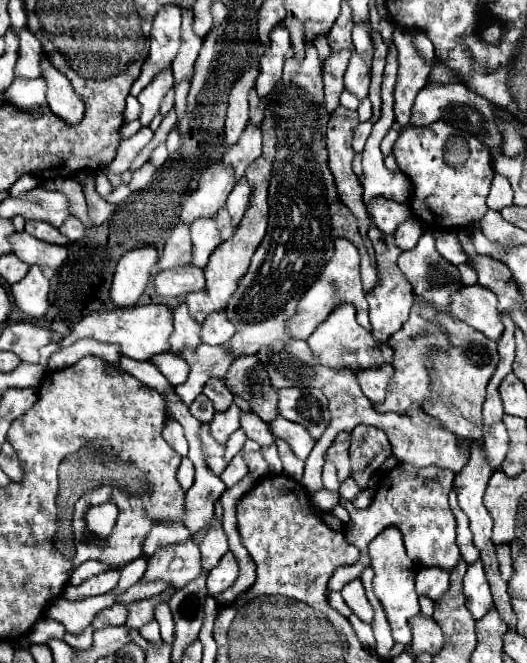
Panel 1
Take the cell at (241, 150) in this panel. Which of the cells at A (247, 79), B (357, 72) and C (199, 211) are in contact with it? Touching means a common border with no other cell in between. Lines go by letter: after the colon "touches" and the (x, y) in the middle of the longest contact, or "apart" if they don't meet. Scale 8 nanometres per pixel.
A: touches (239, 136)
B: apart
C: touches (230, 168)

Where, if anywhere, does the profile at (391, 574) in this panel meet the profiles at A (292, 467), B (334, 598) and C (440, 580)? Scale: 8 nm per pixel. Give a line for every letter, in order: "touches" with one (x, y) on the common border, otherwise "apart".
A: apart
B: apart
C: touches (414, 582)

